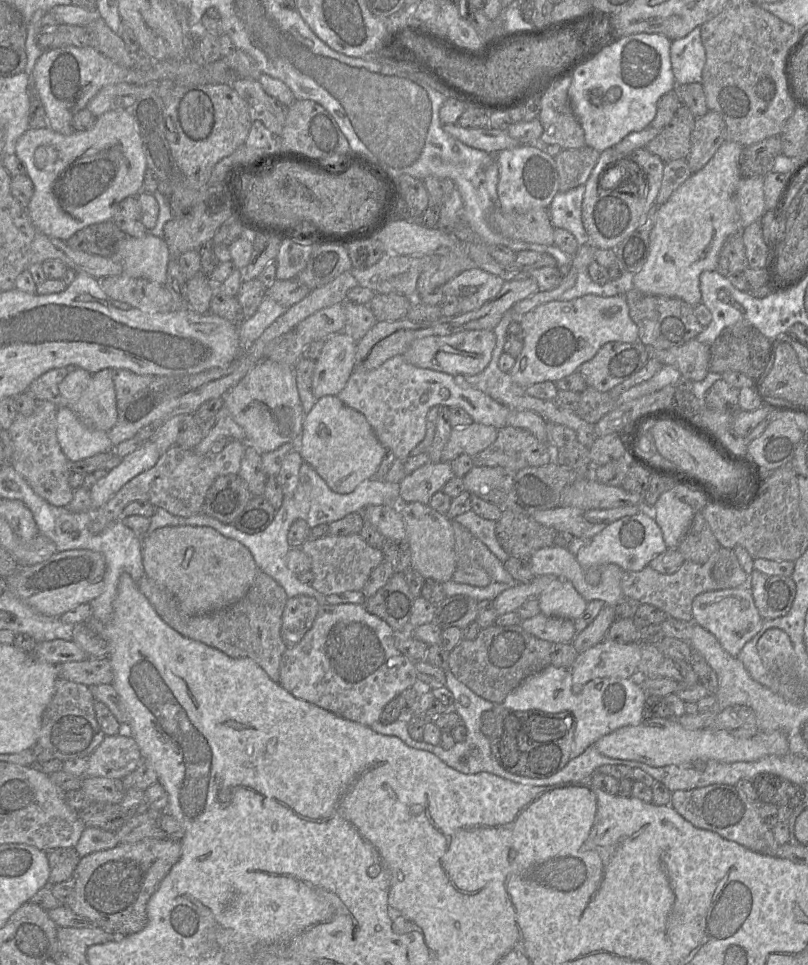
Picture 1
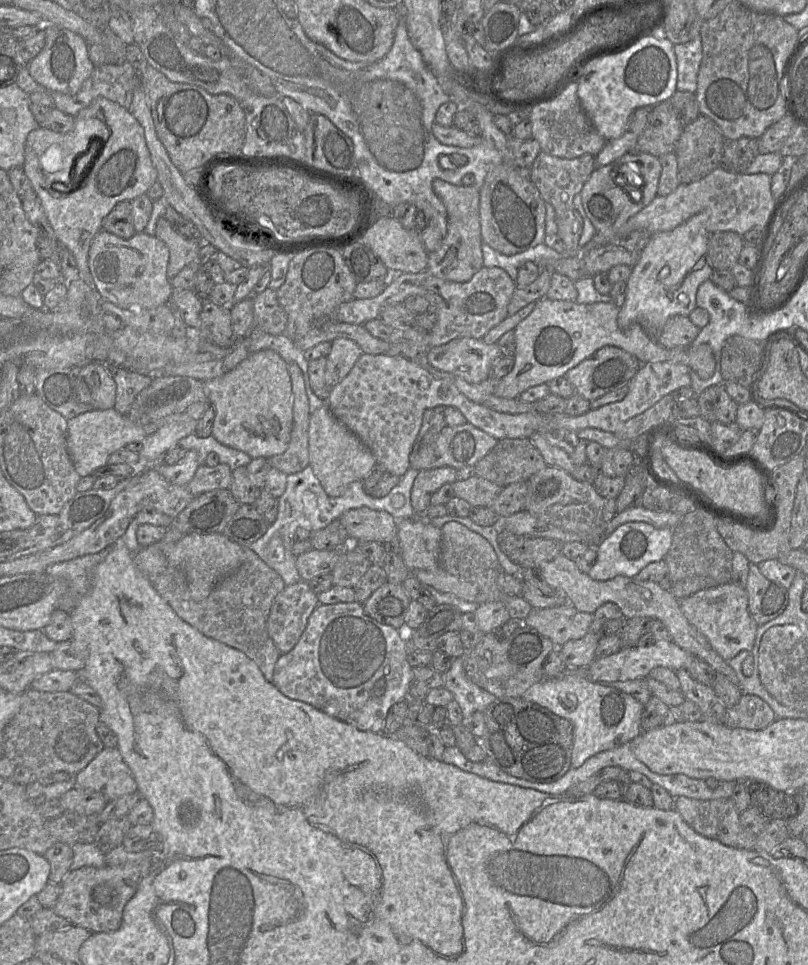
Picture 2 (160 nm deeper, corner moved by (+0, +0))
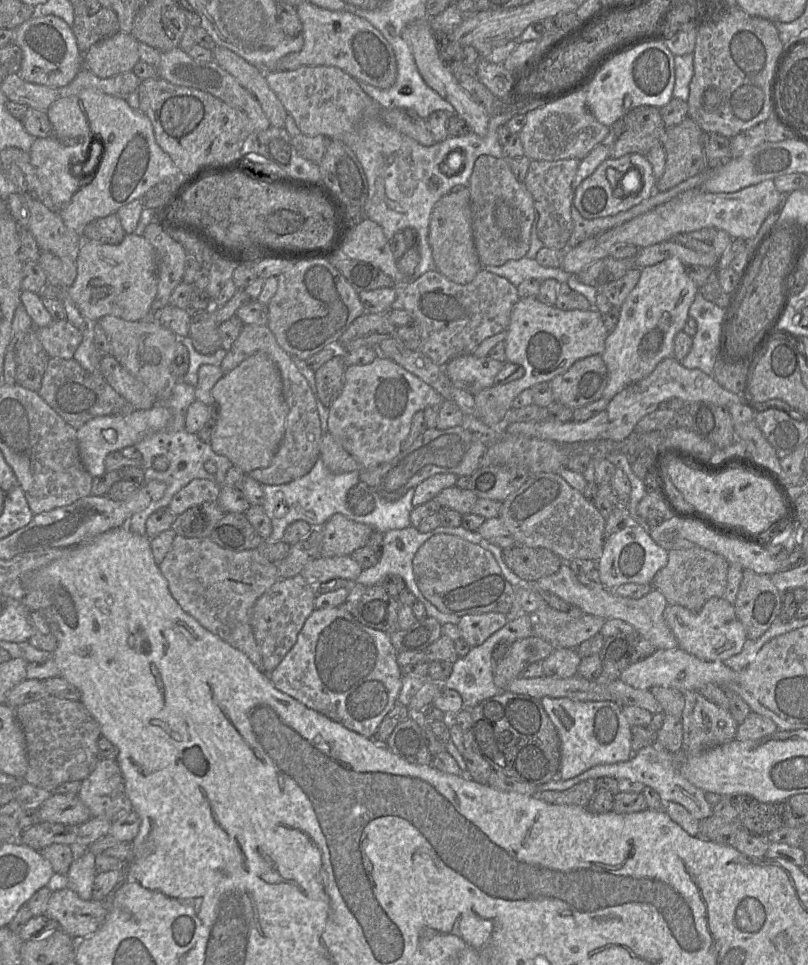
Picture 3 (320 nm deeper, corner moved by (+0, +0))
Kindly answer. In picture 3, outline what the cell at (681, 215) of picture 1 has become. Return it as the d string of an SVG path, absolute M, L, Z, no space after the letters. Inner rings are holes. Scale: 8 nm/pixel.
M678 258L641 269L637 285L620 308L616 328L606 338L601 356L608 370L608 383L602 398L610 401L627 386L648 376L663 359L674 357L674 337L683 330L698 290L686 273L685 264Z

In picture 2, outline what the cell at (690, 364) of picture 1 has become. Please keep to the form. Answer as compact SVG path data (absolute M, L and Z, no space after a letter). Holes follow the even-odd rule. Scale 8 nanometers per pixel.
M546 297L538 300L531 313L514 329L514 366L505 377L496 382L493 395L505 399L518 398L528 388L564 376L567 371L604 346L618 347L635 356L641 364L667 361L688 366L703 380L713 375L716 359L708 344L665 348L649 337L637 323L620 329L617 324L619 310L613 303L578 304Z

